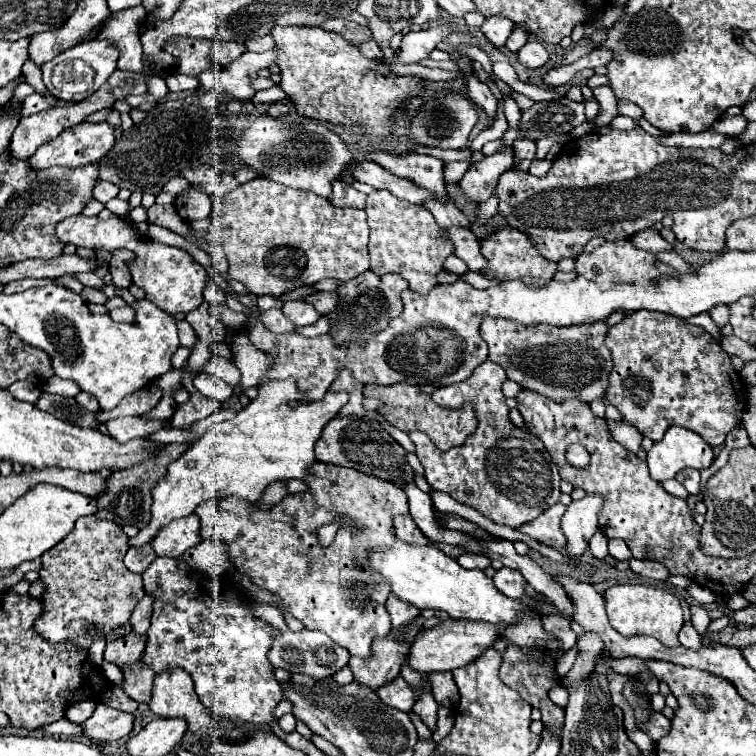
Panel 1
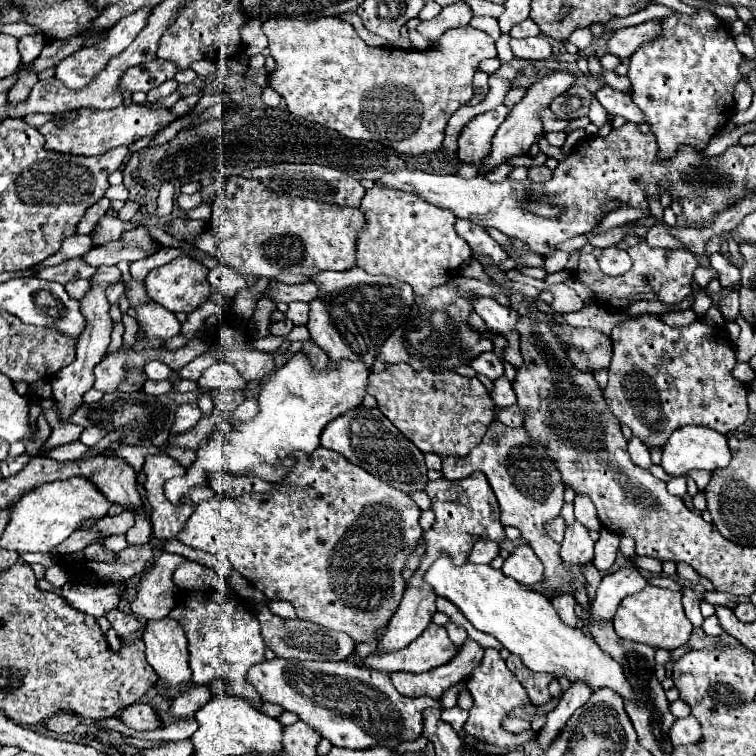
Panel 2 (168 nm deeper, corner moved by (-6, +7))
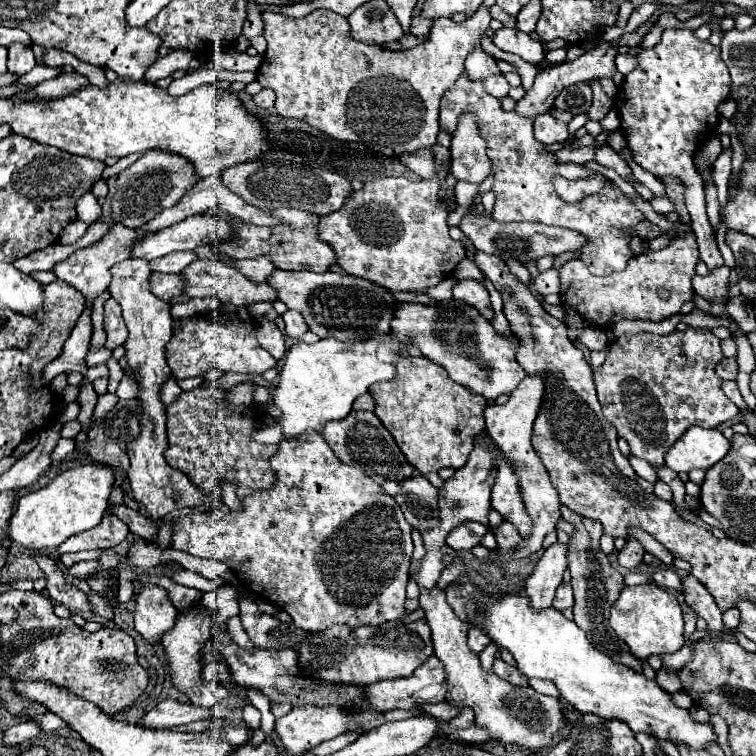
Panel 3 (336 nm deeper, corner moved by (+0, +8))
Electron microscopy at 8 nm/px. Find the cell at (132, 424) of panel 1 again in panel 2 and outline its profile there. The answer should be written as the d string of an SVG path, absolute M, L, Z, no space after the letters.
M87 428L87 430L83 430L83 434L81 434L81 442L83 444L87 444L87 446L93 446L93 444L97 444L101 438L105 438L107 436L107 432L103 432L103 430L99 430L99 428Z

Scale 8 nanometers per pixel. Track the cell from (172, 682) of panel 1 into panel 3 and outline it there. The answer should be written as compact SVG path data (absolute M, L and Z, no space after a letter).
M143 585L135 597L135 631L151 645L161 641L161 635L175 625L177 609L169 601L163 587Z

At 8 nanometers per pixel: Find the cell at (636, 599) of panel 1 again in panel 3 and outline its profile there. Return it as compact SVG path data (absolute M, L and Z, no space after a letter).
M655 583L625 587L611 607L611 629L629 645L629 651L637 659L647 659L649 655L675 653L685 645L683 639L683 613L679 601L673 593L657 587Z

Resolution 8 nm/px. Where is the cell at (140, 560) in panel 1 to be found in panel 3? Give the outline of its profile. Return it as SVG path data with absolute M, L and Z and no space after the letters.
M79 561L79 563L75 563L75 565L71 565L67 569L67 575L73 577L73 579L87 581L87 579L95 577L95 569L97 569L97 563L95 561Z

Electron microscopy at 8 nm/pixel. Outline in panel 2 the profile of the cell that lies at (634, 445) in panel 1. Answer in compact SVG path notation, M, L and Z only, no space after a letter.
M631 436L631 440L629 440L629 454L631 454L631 460L637 466L641 466L641 468L649 468L651 466L649 448L637 436Z

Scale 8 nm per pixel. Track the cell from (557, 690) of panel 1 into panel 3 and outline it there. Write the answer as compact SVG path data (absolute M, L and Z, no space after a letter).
M531 679L531 681L529 681L529 685L531 685L535 691L539 691L539 693L545 693L545 695L559 697L559 691L557 691L557 687L555 687L553 683L549 683L549 681L543 681L543 679Z

